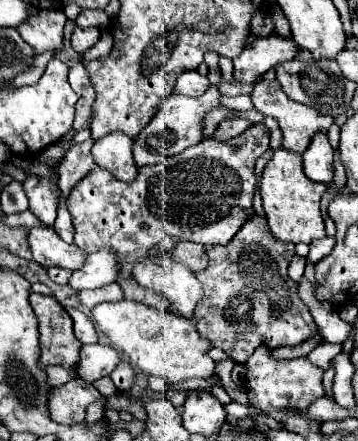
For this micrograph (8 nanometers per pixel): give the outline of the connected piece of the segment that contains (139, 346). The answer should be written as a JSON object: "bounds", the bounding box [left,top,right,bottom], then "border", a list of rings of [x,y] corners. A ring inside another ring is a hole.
{"bounds":[93,298,215,382],"border":[[[123,298],[121,302],[95,306],[93,318],[97,328],[109,338],[111,346],[121,350],[129,362],[145,374],[159,376],[167,382],[183,382],[187,378],[209,378],[215,370],[215,362],[207,354],[211,344],[197,334],[193,320],[181,314],[161,312]]]}

